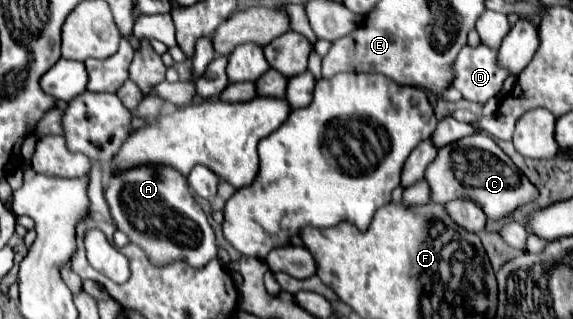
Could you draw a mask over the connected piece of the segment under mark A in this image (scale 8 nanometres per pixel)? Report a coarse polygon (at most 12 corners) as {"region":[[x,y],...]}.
{"region":[[165,164],[109,178],[117,228],[155,264],[217,258],[187,178]]}

